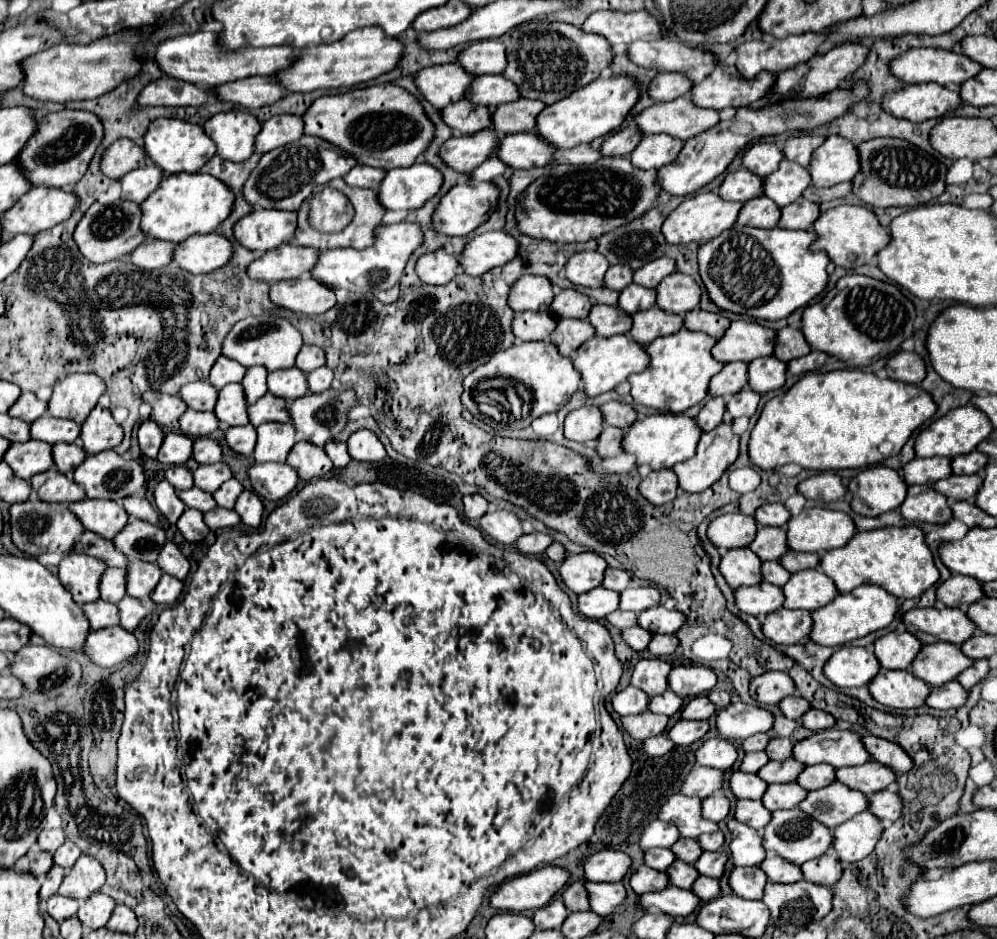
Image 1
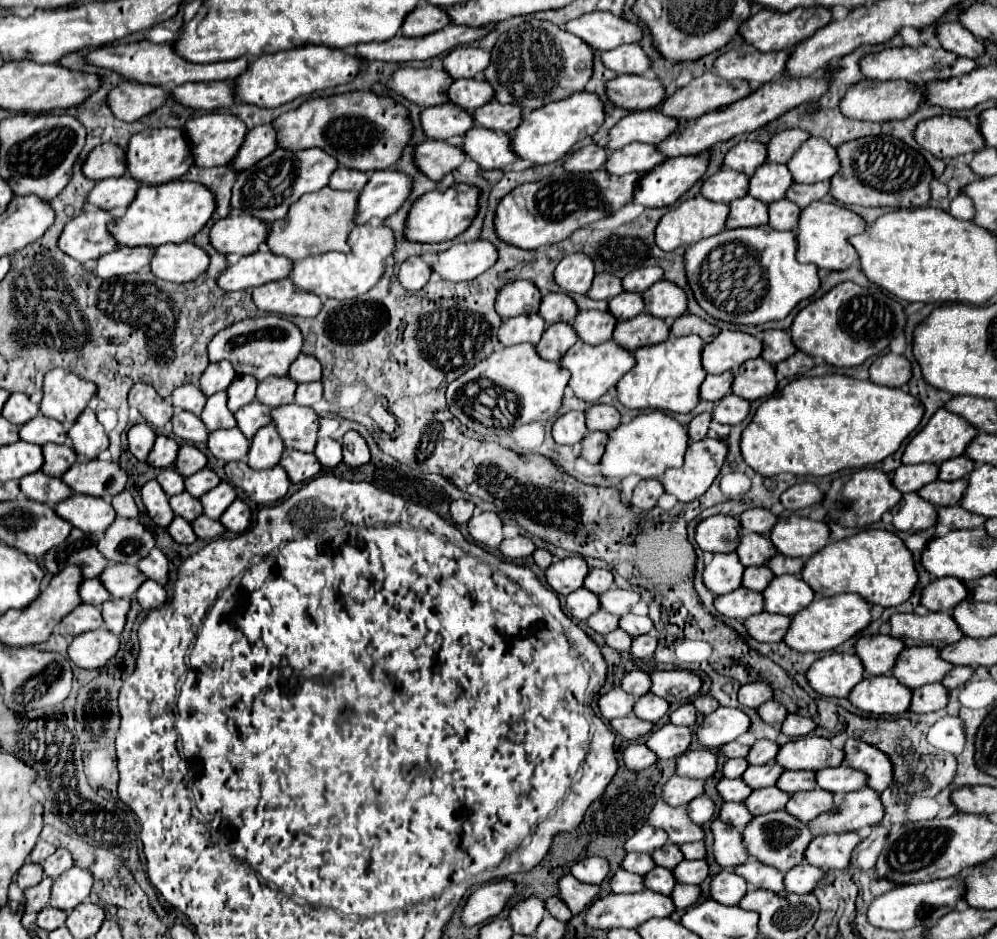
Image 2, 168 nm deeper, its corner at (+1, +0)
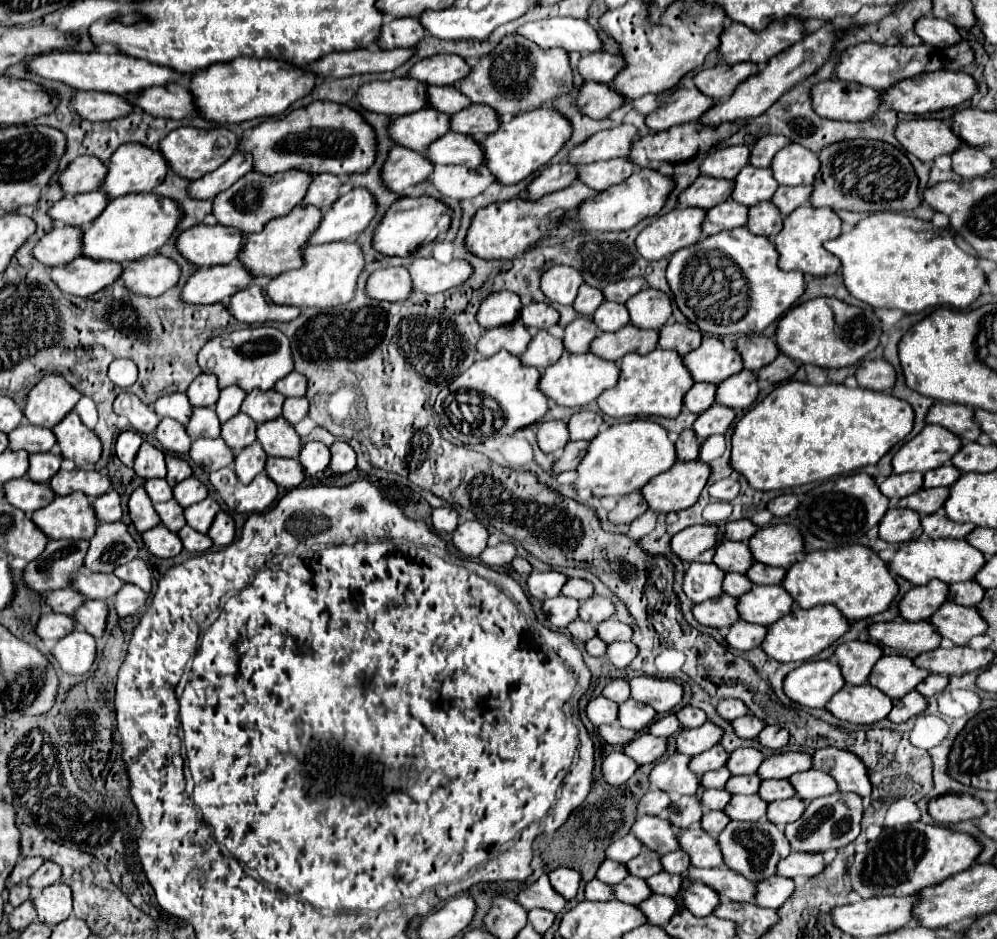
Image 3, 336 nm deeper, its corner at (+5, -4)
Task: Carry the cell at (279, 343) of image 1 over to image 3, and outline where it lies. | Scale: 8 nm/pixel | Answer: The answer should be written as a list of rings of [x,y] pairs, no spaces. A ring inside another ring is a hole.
[[[273,326],[243,328],[227,336],[211,338],[199,350],[199,366],[205,374],[215,374],[219,378],[219,388],[235,384],[245,392],[251,392],[253,388],[271,390],[277,380],[281,380],[293,370],[291,344],[289,344],[289,338]],[[223,340],[229,340],[229,344],[225,344]]]

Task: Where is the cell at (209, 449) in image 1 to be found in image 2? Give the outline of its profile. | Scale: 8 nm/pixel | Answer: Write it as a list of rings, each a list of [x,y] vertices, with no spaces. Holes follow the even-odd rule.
[[[183,444],[183,446],[179,448],[177,460],[175,460],[175,470],[177,470],[183,478],[187,478],[187,476],[203,470],[205,464],[207,464],[207,458],[205,458],[205,454],[203,454],[199,448],[195,448],[195,446],[191,446],[191,444]]]

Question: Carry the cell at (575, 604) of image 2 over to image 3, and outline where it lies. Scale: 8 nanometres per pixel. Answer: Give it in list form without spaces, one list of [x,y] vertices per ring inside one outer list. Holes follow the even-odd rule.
[[[555,596],[543,602],[543,612],[553,628],[565,628],[571,620],[579,618],[579,600],[567,596]]]

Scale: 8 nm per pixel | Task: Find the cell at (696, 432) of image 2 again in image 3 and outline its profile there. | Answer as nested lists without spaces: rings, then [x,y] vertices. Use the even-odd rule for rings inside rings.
[[[685,428],[679,440],[675,442],[675,446],[677,446],[679,460],[695,460],[699,456],[699,442],[693,428]]]

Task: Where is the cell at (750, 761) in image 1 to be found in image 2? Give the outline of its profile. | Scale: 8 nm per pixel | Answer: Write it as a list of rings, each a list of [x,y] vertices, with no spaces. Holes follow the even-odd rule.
[[[739,758],[739,760],[727,760],[723,764],[723,772],[721,774],[723,774],[723,778],[741,778],[745,768],[747,768],[747,760],[743,760],[743,758]]]

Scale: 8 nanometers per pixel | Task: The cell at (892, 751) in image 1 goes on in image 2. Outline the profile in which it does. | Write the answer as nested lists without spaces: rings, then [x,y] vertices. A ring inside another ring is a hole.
[[[847,738],[843,754],[845,764],[863,772],[867,776],[867,786],[873,788],[875,792],[883,792],[891,784],[893,766],[889,764],[889,758],[881,750],[875,750],[863,740]]]

